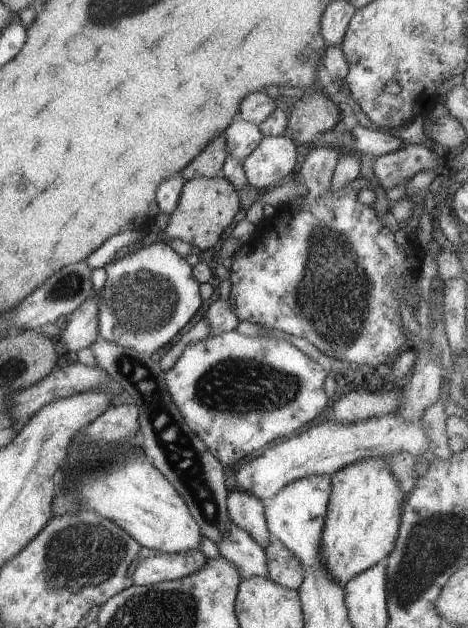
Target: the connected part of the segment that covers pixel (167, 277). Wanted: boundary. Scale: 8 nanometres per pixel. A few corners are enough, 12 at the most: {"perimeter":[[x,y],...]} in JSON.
{"perimeter":[[167,241],[105,265],[99,340],[153,355],[203,305]]}

